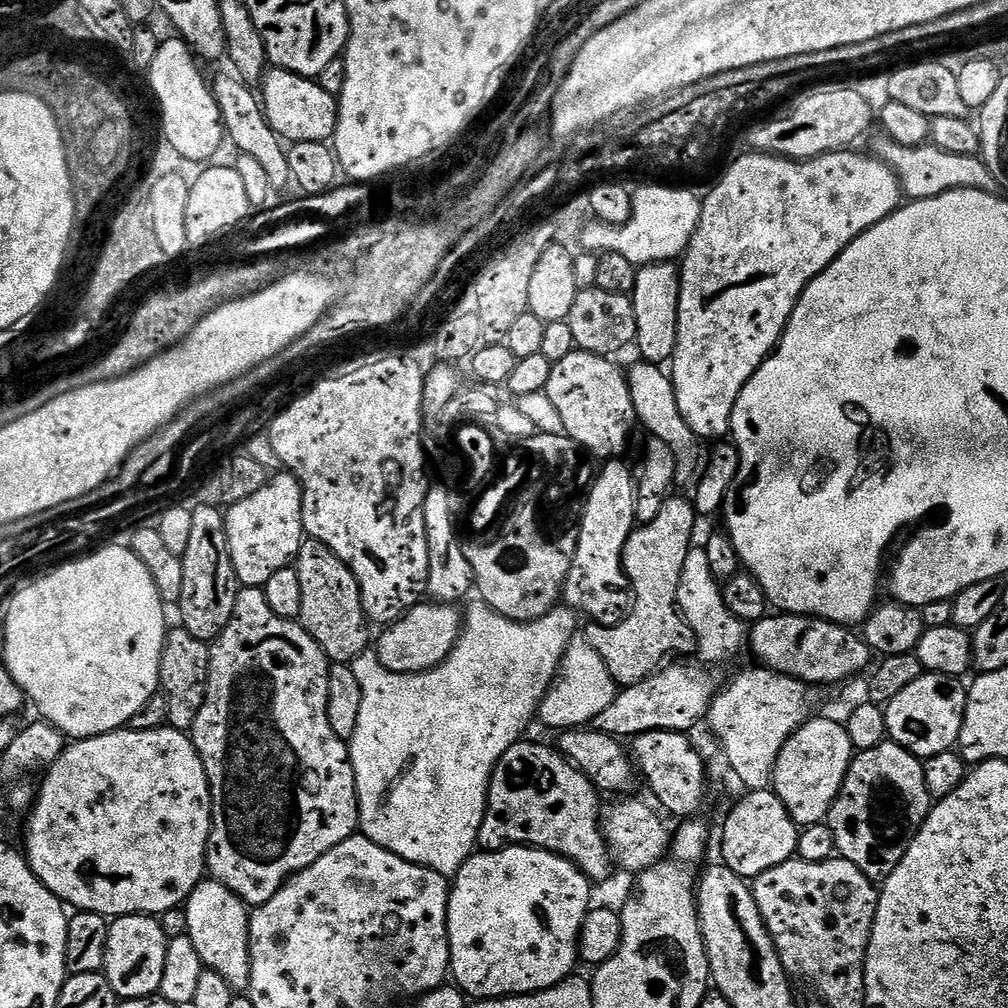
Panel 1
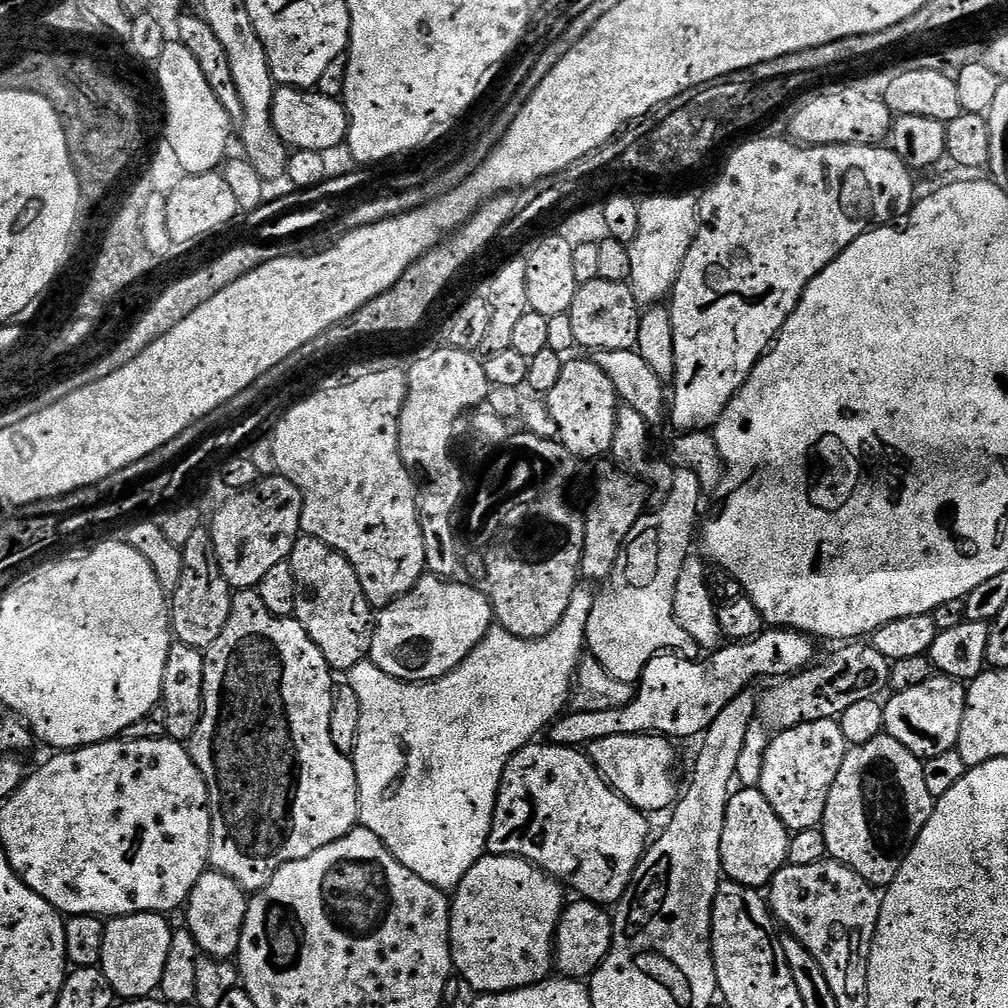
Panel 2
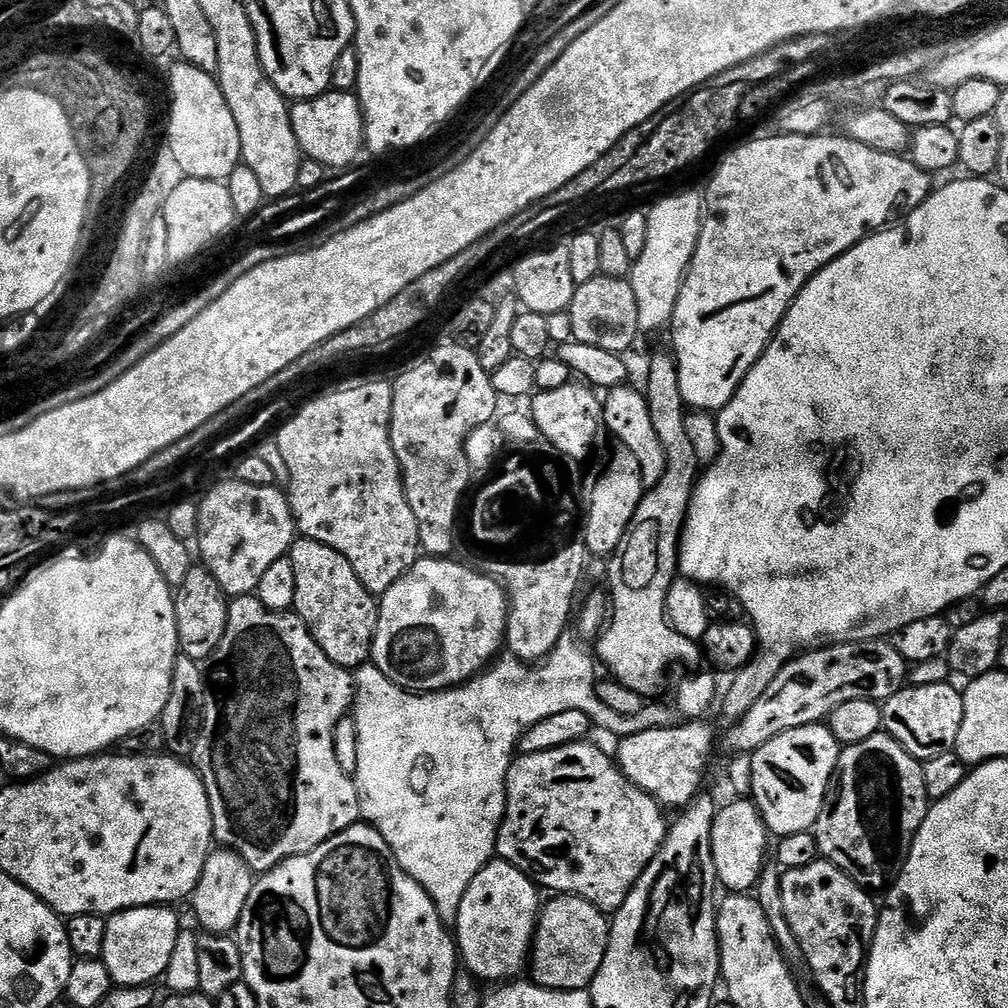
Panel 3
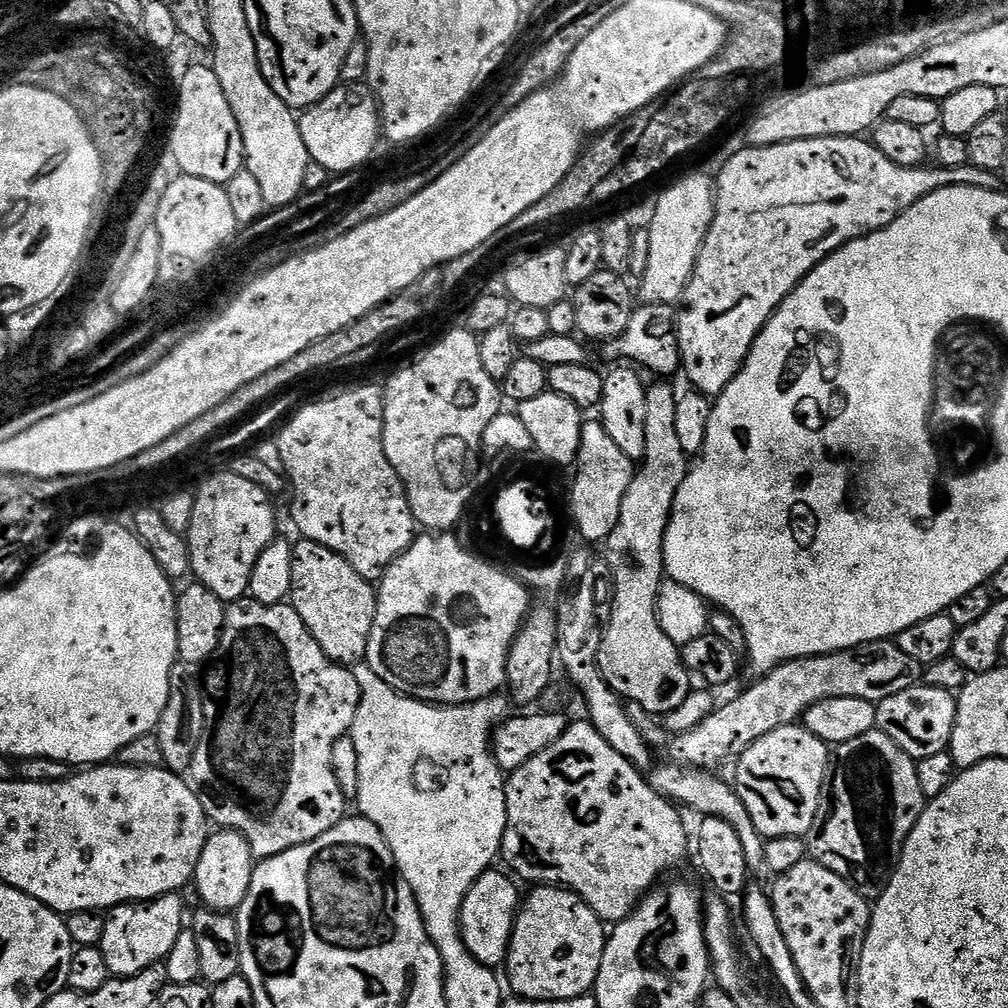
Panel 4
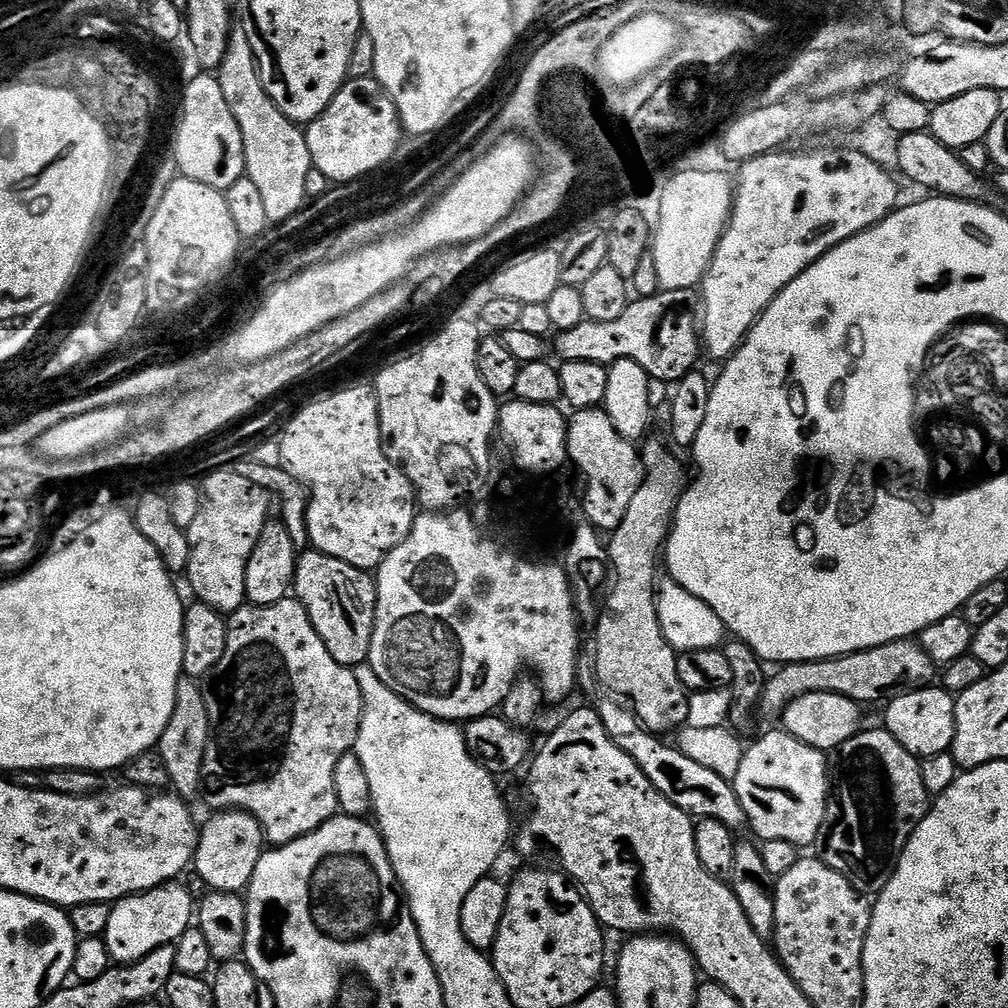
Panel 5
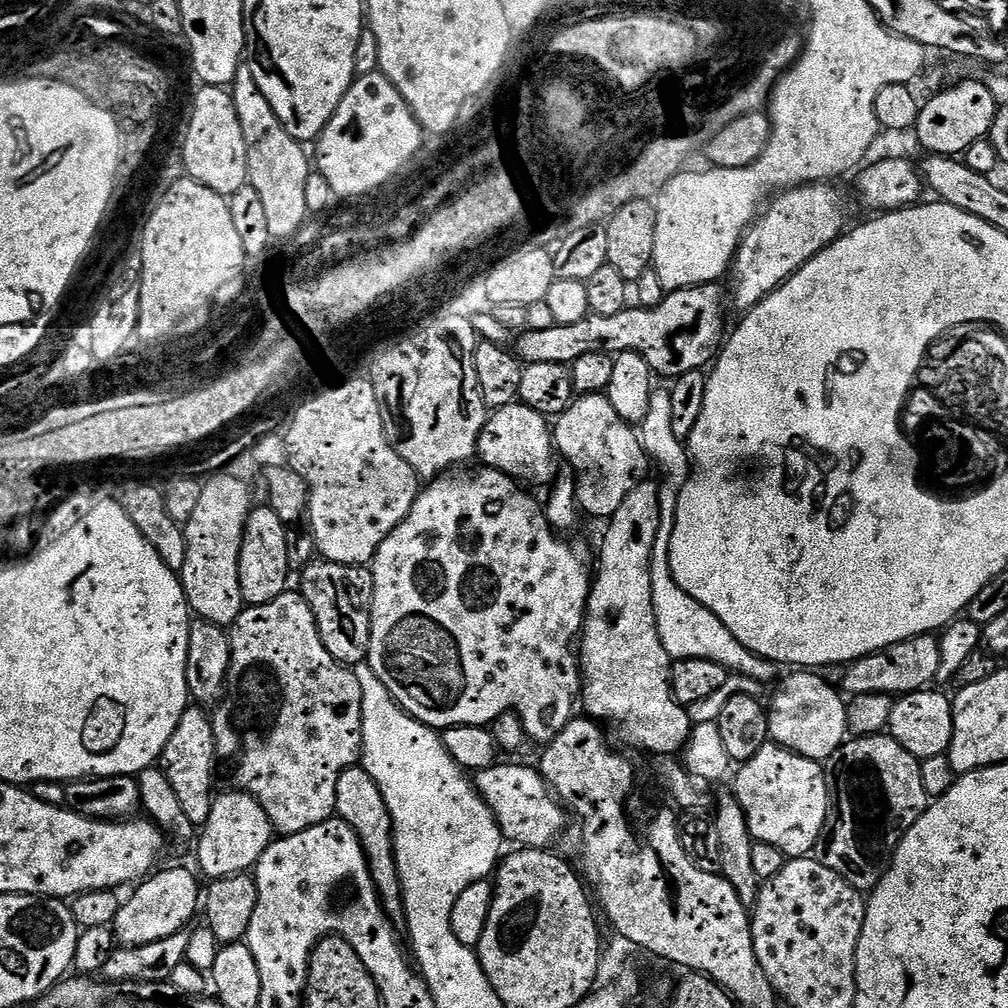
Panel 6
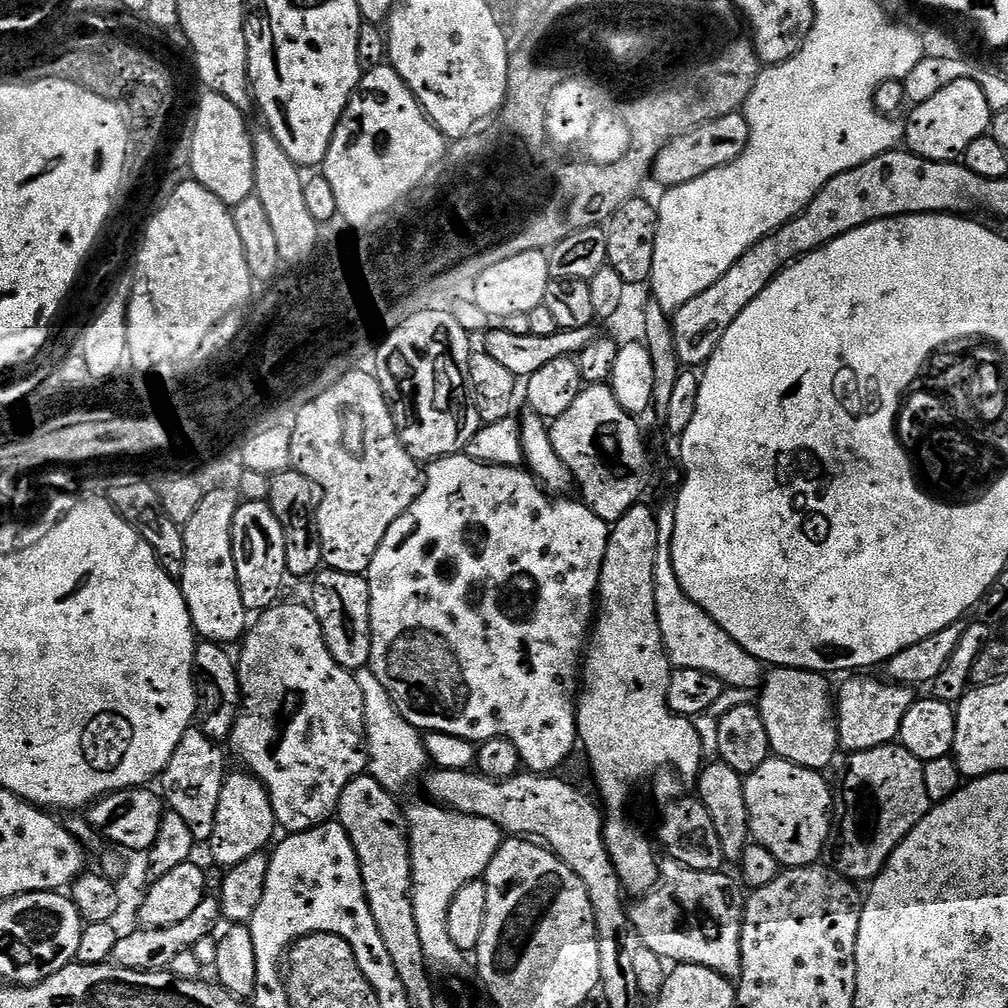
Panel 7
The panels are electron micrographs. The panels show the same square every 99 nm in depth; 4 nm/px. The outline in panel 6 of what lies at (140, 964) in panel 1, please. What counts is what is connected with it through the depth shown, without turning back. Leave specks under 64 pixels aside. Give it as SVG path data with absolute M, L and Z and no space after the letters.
M168 868L165 872L159 872L137 883L136 893L121 903L114 925L117 941L121 945L137 948L162 938L170 938L170 934L175 932L183 932L188 926L184 924L190 923L192 915L201 907L202 884L200 888L195 871L192 873L188 868Z

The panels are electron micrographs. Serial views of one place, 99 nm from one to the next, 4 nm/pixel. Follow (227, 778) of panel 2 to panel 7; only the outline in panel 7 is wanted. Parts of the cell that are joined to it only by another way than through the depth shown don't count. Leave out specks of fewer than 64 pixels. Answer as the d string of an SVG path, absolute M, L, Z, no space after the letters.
M277 602L259 613L242 637L238 652L240 713L226 744L243 766L268 790L276 823L285 833L305 832L337 815L342 790L368 767L368 737L364 734L364 699L355 675L338 662L324 641L322 626L307 603Z

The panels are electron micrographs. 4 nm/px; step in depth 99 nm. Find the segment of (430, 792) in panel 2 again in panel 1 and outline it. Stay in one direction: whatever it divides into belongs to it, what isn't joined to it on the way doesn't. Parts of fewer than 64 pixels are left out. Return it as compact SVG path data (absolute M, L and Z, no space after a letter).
M475 602L468 608L468 616L463 617L462 620L462 631L460 634L460 639L456 641L454 647L450 650L448 657L444 659L443 664L440 664L436 668L431 668L425 672L395 672L390 670L386 666L382 666L379 656L376 655L375 651L369 650L363 652L361 656L352 661L352 669L354 670L354 678L358 678L358 686L362 686L362 711L358 713L358 730L354 730L354 738L350 742L350 755L352 758L352 769L356 775L356 797L360 803L360 826L359 831L363 835L367 836L368 839L374 841L378 846L382 846L386 850L390 850L394 854L398 854L398 858L402 858L406 862L414 862L415 864L420 864L424 868L429 868L434 870L438 874L447 876L449 878L455 877L456 872L459 868L473 856L477 851L478 841L480 838L480 827L484 821L484 815L486 814L486 806L488 805L488 787L492 781L492 775L494 770L498 766L498 762L502 758L502 754L506 754L506 750L510 750L510 746L521 743L524 731L537 719L538 713L540 711L540 704L543 699L546 698L548 692L551 690L552 685L556 683L557 673L560 670L560 665L563 662L563 656L566 654L567 647L570 646L571 639L574 638L578 632L578 626L576 626L576 619L578 619L577 613L567 606L557 606L552 609L551 612L547 612L542 618L537 620L531 620L530 622L518 622L517 620L511 620L506 618L502 614L498 614L493 610L491 606L483 602Z

